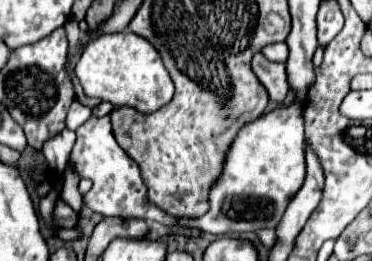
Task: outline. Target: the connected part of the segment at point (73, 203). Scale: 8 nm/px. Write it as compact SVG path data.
M64 171L64 189L62 189L62 201L66 205L70 205L74 209L76 215L82 215L82 195L78 193L78 175L70 173L70 171Z

